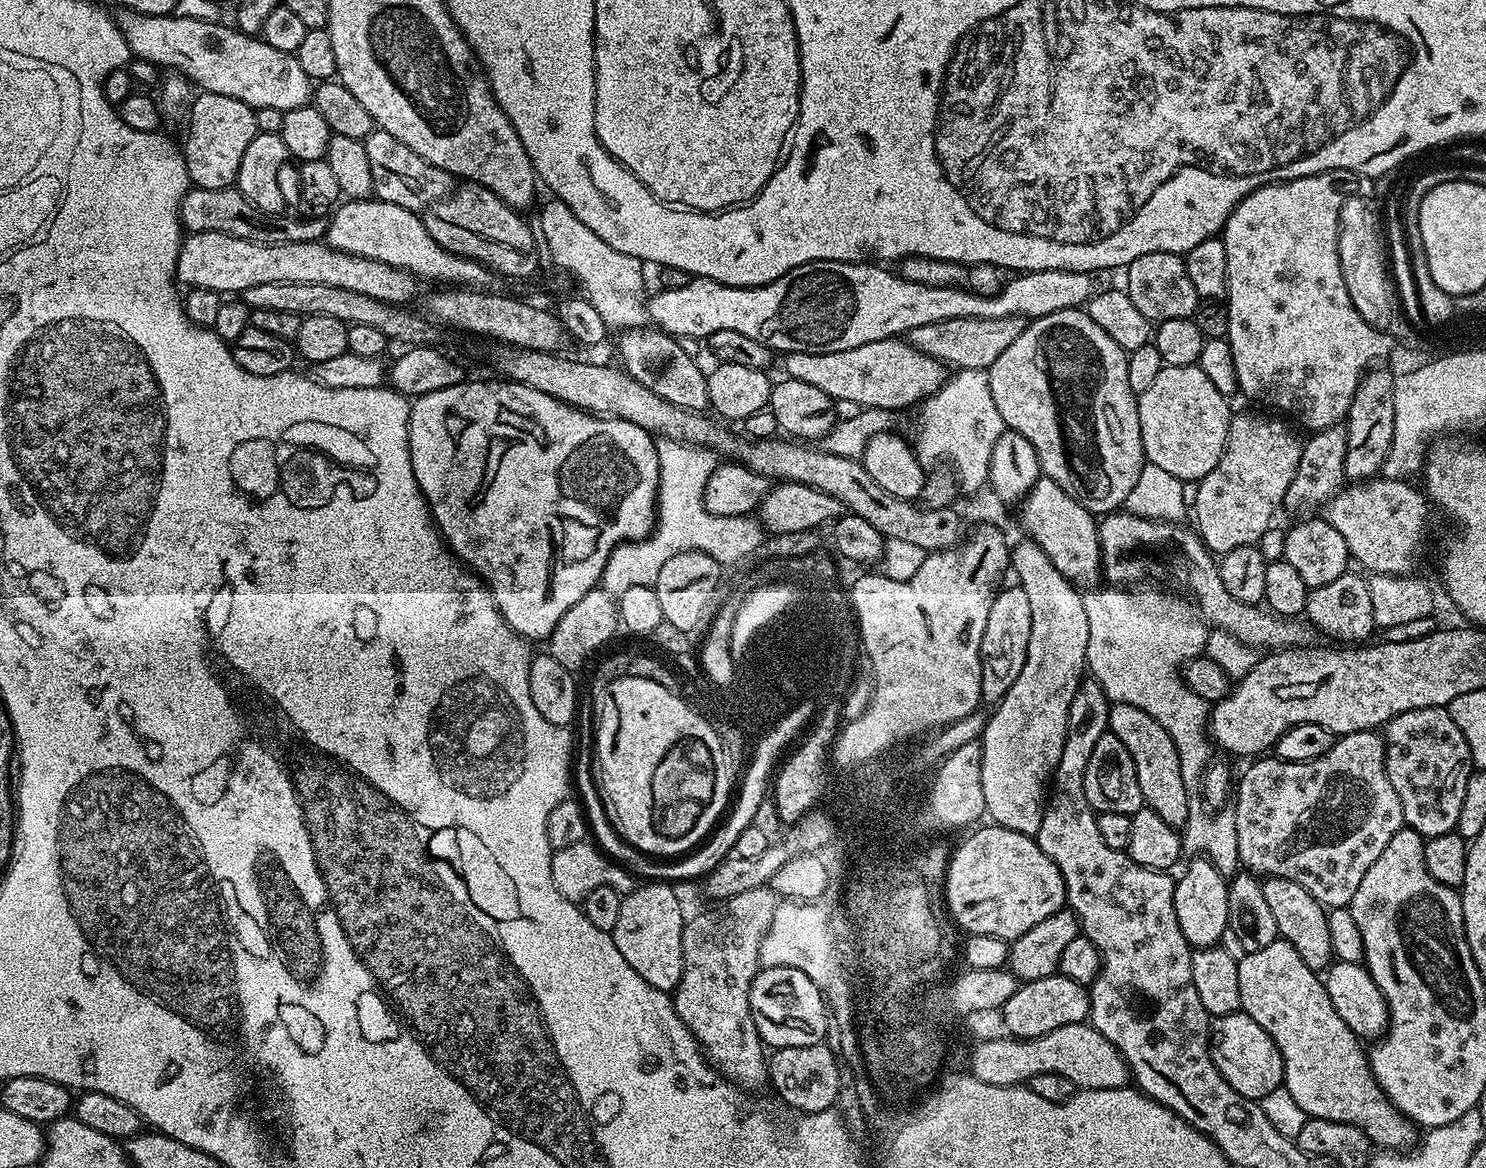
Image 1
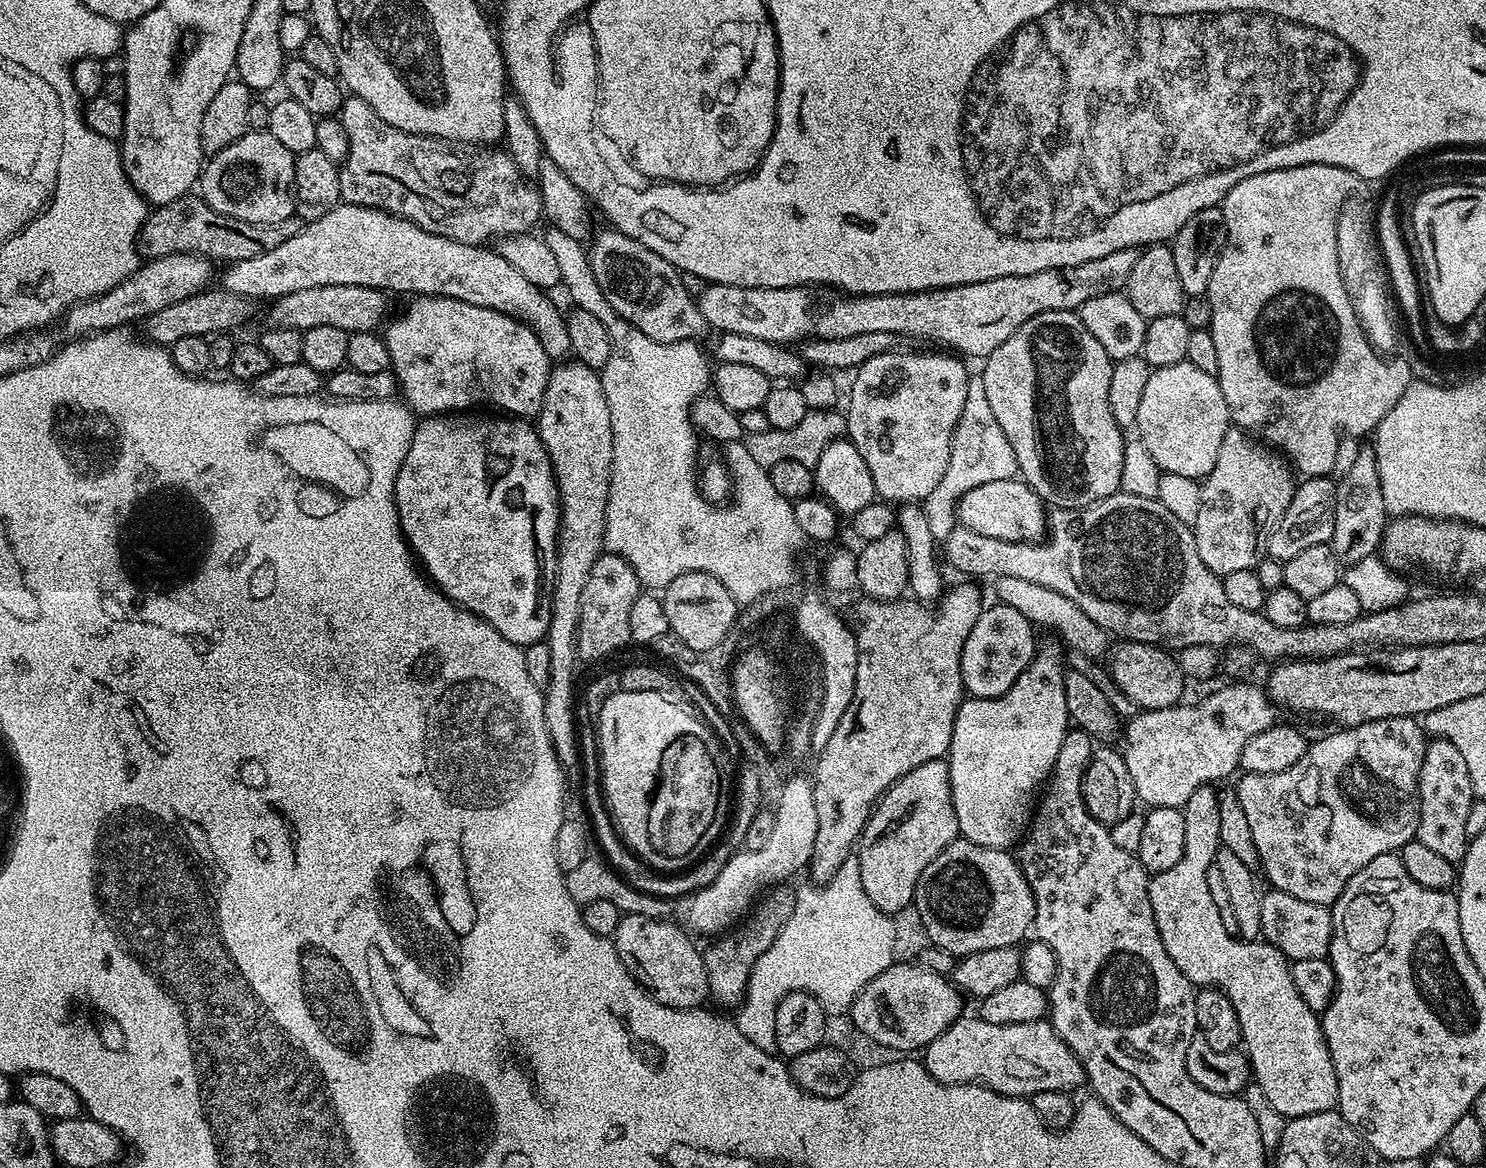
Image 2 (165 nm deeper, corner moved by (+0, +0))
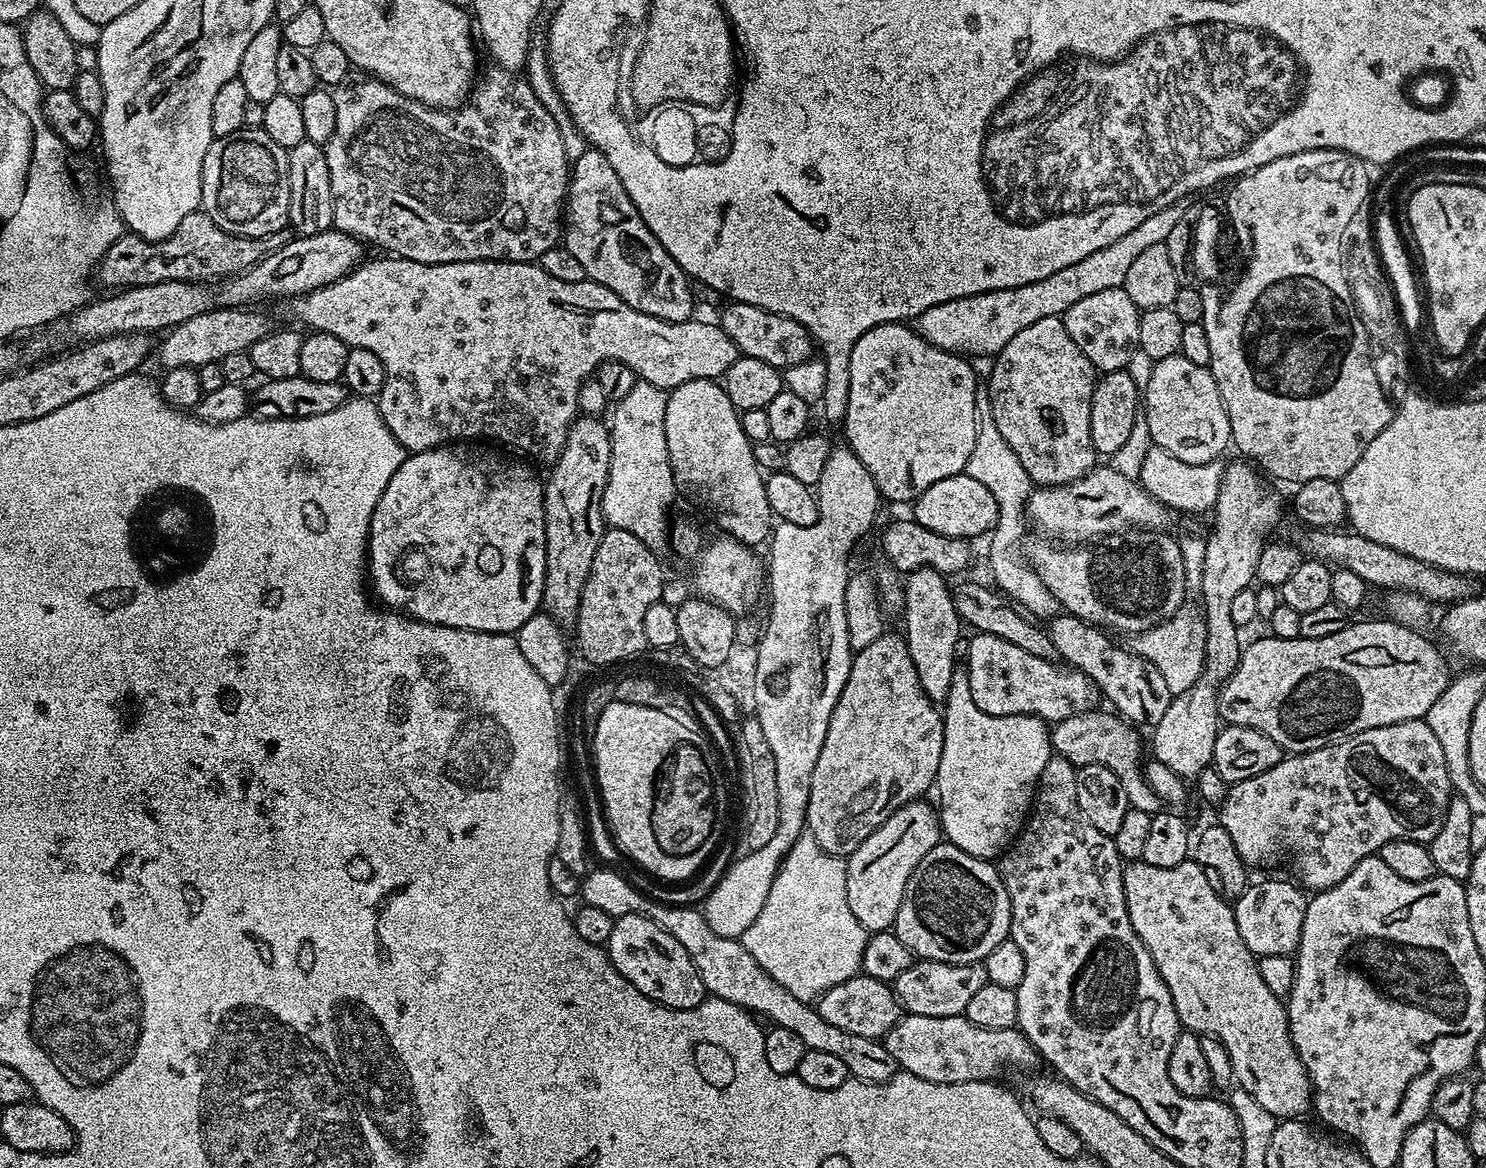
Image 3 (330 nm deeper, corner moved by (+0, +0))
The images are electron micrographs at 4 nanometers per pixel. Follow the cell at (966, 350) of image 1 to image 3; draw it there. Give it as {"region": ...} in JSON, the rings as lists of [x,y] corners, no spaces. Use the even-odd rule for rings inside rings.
{"region":[[[728,302],[719,309],[720,329],[734,342],[737,353],[750,358],[759,358],[761,362],[770,362],[770,366],[781,370],[813,359],[814,341],[810,333],[798,322],[785,316],[770,314],[758,306]]]}

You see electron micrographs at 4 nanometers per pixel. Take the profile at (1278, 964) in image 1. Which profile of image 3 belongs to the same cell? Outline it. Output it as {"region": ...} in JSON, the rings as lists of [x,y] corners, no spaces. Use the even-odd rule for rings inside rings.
{"region":[[[1192,858],[1169,868],[1132,862],[1124,870],[1124,897],[1130,922],[1152,955],[1164,985],[1170,990],[1181,1025],[1189,1033],[1212,1036],[1226,1046],[1235,1083],[1263,1109],[1277,1118],[1303,1117],[1303,1112],[1312,1108],[1314,1089],[1288,1033],[1285,1001],[1274,995],[1266,982],[1262,982],[1262,974],[1259,967],[1254,966],[1252,952],[1244,947],[1242,934],[1238,934],[1233,905],[1221,895],[1209,873]]]}

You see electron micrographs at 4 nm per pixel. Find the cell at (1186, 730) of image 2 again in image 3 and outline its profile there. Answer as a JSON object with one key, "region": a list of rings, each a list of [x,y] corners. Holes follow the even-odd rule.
{"region":[[[1115,711],[1079,712],[1065,720],[1057,720],[1051,725],[1052,751],[1057,756],[1066,758],[1076,768],[1082,766],[1106,766],[1118,774],[1118,782],[1126,789],[1126,798],[1131,807],[1149,814],[1161,811],[1162,801],[1144,780],[1142,759],[1140,760],[1140,736],[1135,727]]]}

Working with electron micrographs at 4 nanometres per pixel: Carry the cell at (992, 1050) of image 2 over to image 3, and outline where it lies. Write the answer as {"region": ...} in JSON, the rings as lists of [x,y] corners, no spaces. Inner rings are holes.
{"region":[[[904,1014],[882,1037],[882,1042],[890,1050],[897,1069],[939,1084],[991,1081],[1003,1068],[1032,1068],[1038,1063],[1036,1047],[1019,1027],[992,1030],[970,1022],[965,1015],[930,1018]]]}

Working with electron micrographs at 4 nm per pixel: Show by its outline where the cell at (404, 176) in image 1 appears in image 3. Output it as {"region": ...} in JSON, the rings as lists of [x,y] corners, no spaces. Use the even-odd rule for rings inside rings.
{"region":[[[500,70],[493,76],[481,79],[475,85],[470,99],[459,108],[431,108],[422,102],[414,102],[389,84],[383,84],[375,76],[352,74],[332,92],[334,111],[338,119],[334,125],[334,134],[328,144],[323,145],[326,154],[326,166],[330,166],[330,190],[334,202],[332,228],[356,237],[365,245],[377,244],[385,248],[385,253],[402,260],[413,260],[419,264],[449,264],[450,262],[474,262],[475,260],[509,260],[519,264],[539,261],[546,250],[557,247],[562,236],[562,213],[566,208],[570,162],[562,146],[562,134],[558,122],[553,118],[549,105],[540,101],[540,96],[524,80],[506,78]]]}

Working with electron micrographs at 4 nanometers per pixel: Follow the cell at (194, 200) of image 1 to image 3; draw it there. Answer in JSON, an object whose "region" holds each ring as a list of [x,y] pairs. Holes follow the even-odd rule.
{"region":[[[197,210],[186,214],[182,218],[178,230],[170,234],[165,240],[147,240],[141,236],[125,234],[106,250],[106,254],[100,259],[98,276],[108,287],[108,290],[120,290],[123,288],[137,288],[147,284],[158,282],[215,282],[230,276],[236,276],[239,272],[246,272],[248,268],[259,262],[263,256],[270,252],[276,252],[282,246],[286,246],[294,239],[291,227],[278,230],[272,236],[239,236],[222,230],[212,221],[203,210]]]}

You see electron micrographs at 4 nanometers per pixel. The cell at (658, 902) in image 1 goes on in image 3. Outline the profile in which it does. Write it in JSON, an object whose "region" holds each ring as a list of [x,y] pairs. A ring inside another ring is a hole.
{"region":[[[631,912],[614,919],[614,930],[610,930],[610,938],[606,945],[606,955],[612,966],[622,974],[646,998],[658,1002],[667,1008],[690,1010],[697,1008],[706,998],[704,983],[700,972],[690,962],[690,954],[662,926],[658,926],[650,918]]]}

